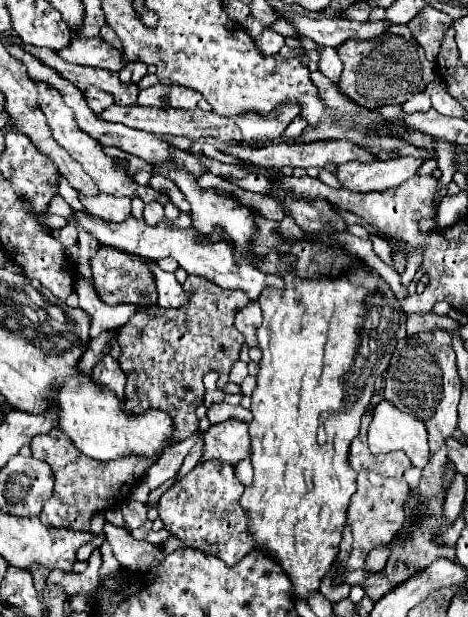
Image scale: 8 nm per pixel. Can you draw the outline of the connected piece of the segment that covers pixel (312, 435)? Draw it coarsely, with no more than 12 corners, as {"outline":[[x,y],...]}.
{"outline":[[379,273],[259,299],[253,547],[307,601],[407,315]]}

